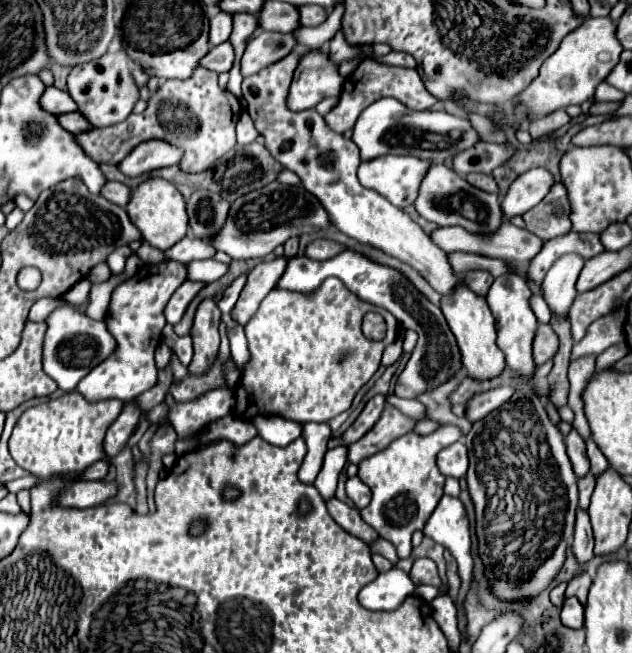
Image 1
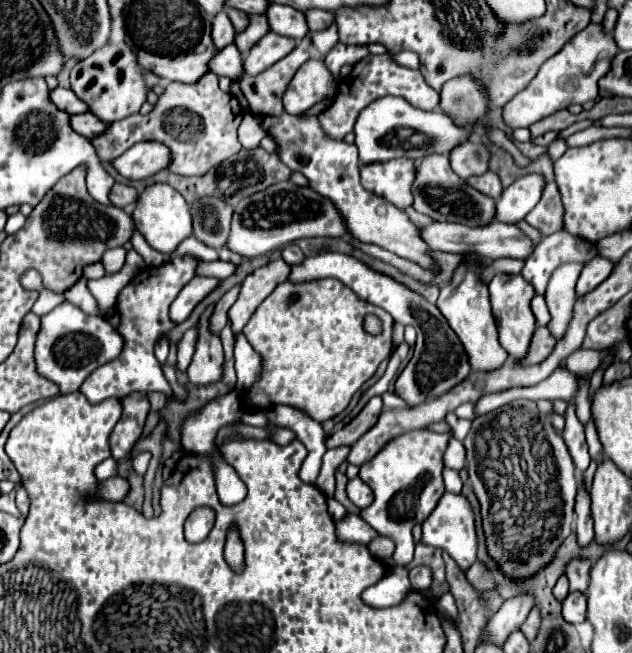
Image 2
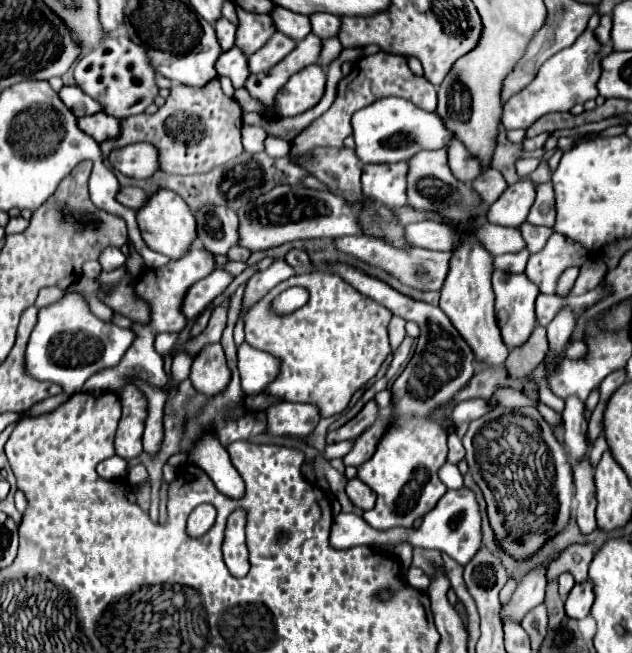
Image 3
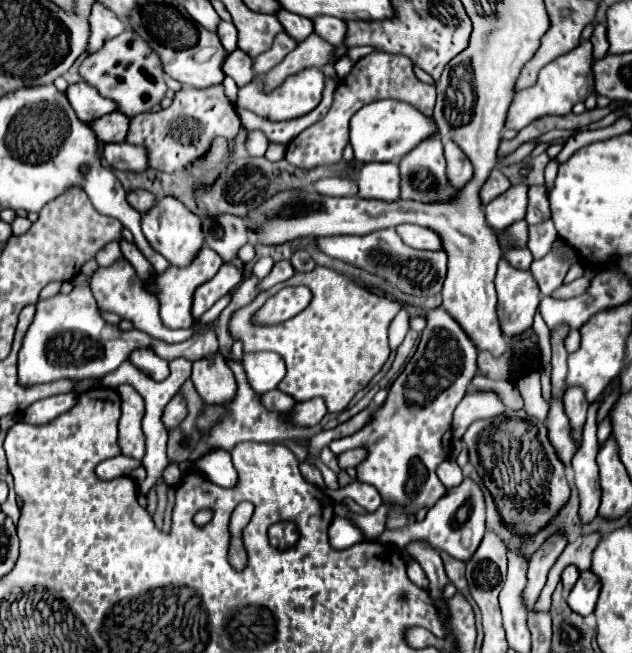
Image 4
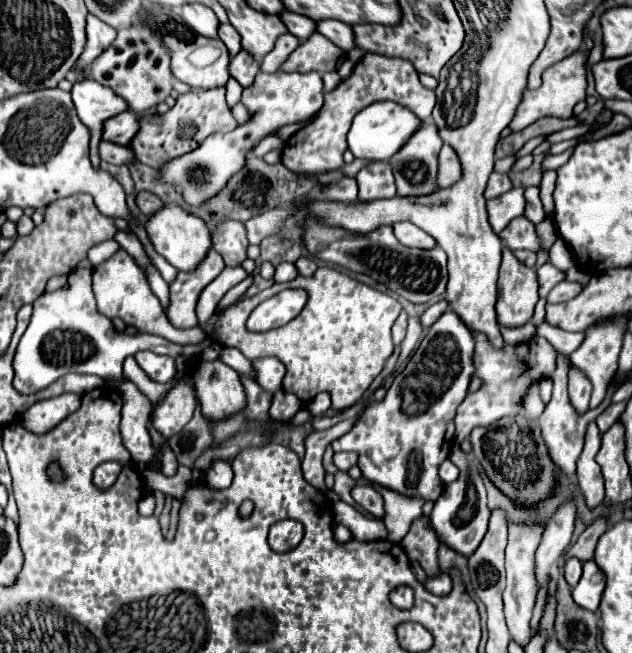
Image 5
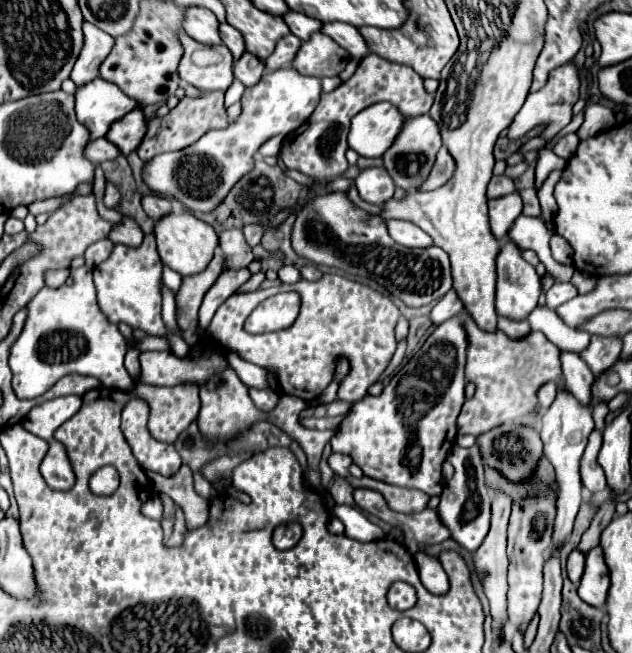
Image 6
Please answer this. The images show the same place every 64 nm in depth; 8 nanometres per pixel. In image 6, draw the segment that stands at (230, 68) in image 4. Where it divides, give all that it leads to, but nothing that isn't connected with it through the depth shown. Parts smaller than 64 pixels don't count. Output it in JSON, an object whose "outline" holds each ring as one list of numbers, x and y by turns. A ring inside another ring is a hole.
{"outline":[[244,54,234,62,234,76,244,84,244,86,254,86,264,72,264,62,258,60,252,54]]}

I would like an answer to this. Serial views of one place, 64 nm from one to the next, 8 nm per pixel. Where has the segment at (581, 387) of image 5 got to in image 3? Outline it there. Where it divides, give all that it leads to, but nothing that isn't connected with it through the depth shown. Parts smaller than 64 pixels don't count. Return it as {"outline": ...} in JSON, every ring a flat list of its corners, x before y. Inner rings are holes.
{"outline":[[568,398,566,408,562,412,564,418,564,444,568,448,568,454,574,462,580,462,588,454,588,442,586,442,586,418,582,416,584,402,578,398]]}

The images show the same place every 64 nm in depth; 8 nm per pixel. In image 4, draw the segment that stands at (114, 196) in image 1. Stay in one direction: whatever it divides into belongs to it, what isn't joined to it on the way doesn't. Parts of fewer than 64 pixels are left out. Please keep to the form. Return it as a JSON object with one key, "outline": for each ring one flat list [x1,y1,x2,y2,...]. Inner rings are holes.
{"outline":[[130,190,126,194,126,200,128,200,130,206,134,206,134,210,138,210,140,214,146,214,148,208,152,208,156,196,150,194,150,192,146,192,146,190]]}

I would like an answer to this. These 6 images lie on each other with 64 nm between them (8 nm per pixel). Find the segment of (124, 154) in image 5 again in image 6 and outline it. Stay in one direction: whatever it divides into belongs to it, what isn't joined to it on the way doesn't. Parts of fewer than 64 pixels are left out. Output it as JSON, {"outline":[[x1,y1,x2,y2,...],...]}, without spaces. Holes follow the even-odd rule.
{"outline":[[98,138,98,140,94,140,94,142,90,142,90,144,86,146,84,154,86,154,86,158,88,158,90,162,100,164,100,162,104,162,104,160,116,160,122,152,120,152,120,148,114,146,110,140]]}

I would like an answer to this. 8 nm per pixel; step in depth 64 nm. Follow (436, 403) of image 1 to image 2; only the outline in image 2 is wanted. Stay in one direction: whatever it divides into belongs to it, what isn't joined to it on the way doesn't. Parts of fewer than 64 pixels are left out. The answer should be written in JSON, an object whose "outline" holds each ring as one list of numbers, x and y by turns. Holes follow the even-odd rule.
{"outline":[[449,413,445,417,445,421,449,424,453,431,454,437,463,441,471,429,470,420,458,420,454,413]]}

